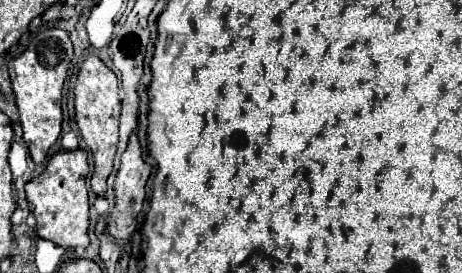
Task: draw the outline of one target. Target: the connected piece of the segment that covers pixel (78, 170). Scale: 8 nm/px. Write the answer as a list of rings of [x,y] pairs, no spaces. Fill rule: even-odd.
[[[63,150],[53,154],[43,174],[35,176],[25,184],[25,194],[31,204],[31,210],[37,220],[37,234],[43,240],[51,240],[53,244],[73,250],[89,246],[89,200],[87,200],[87,174],[89,162],[85,150]]]

